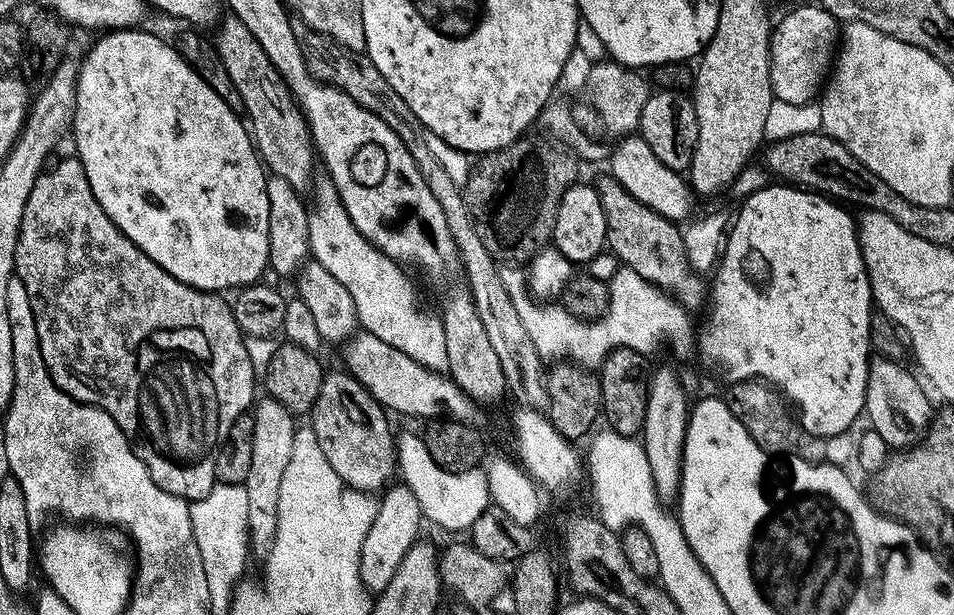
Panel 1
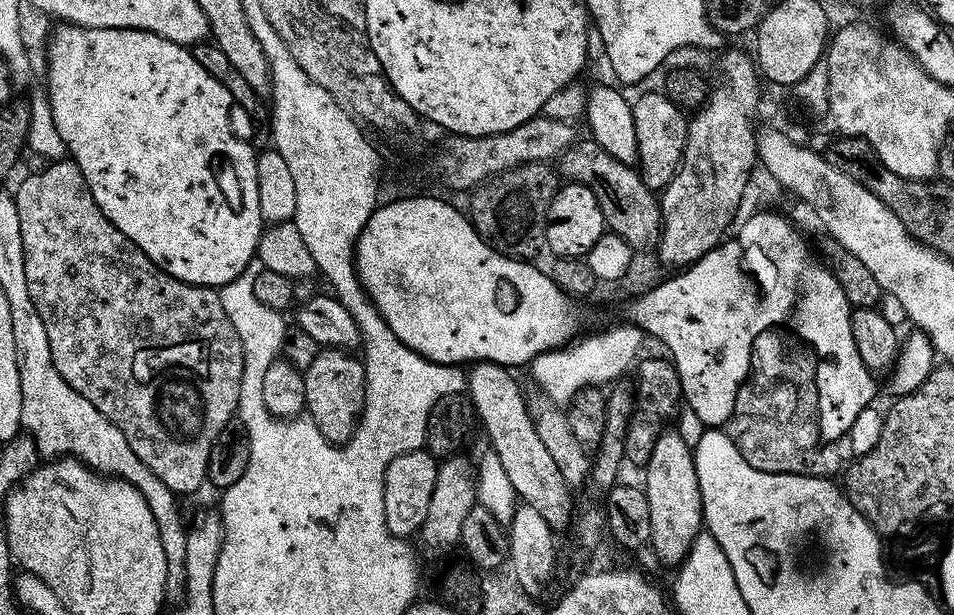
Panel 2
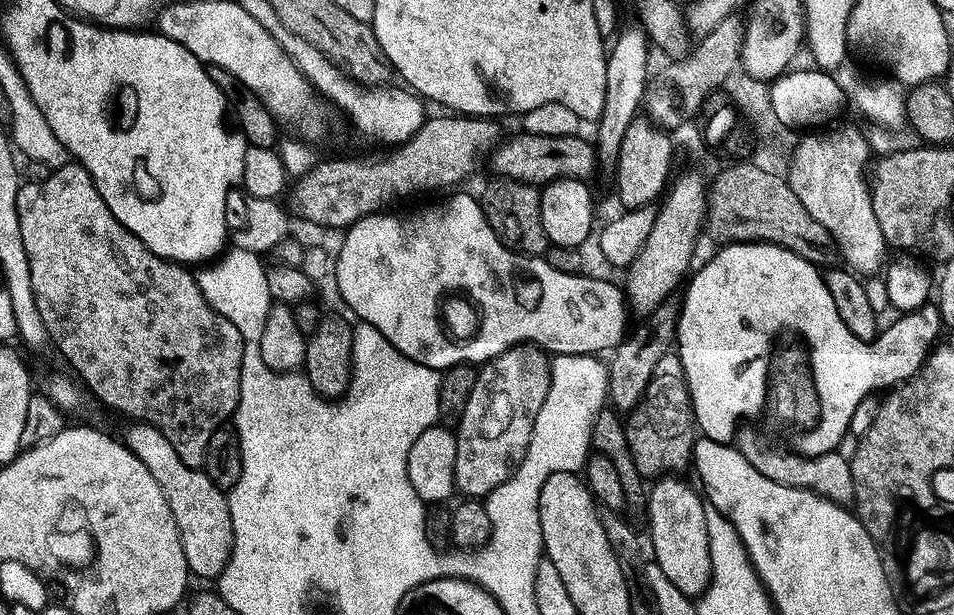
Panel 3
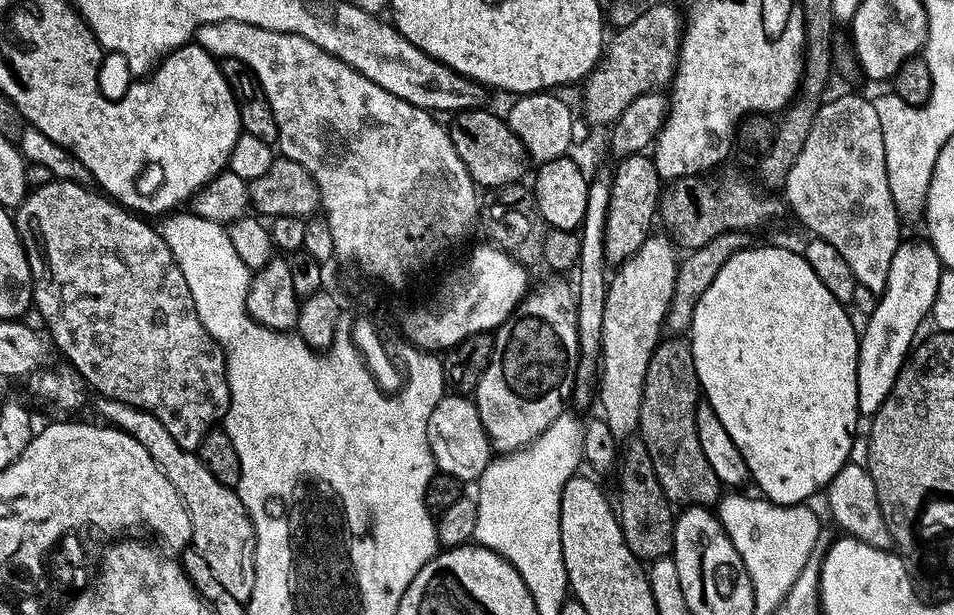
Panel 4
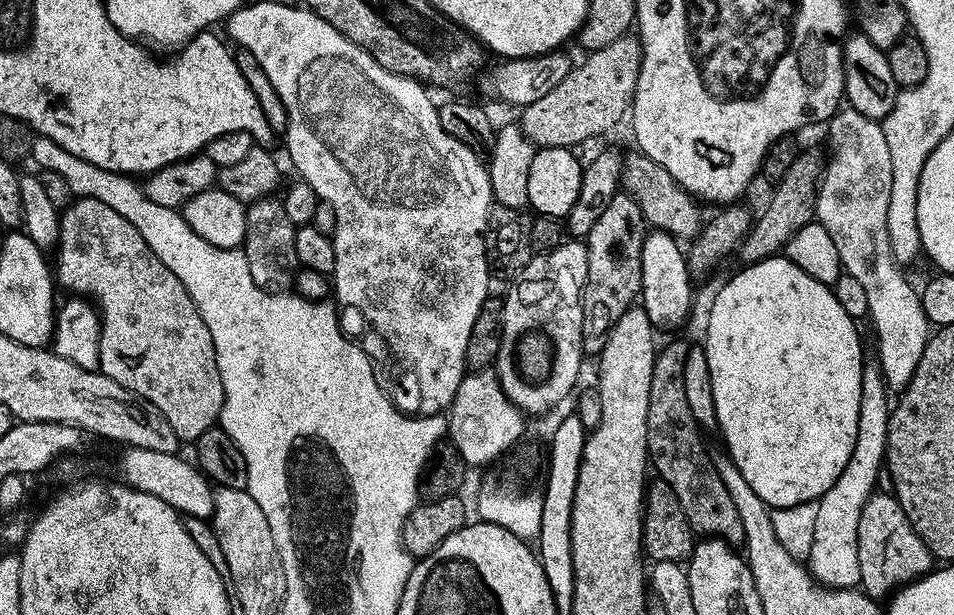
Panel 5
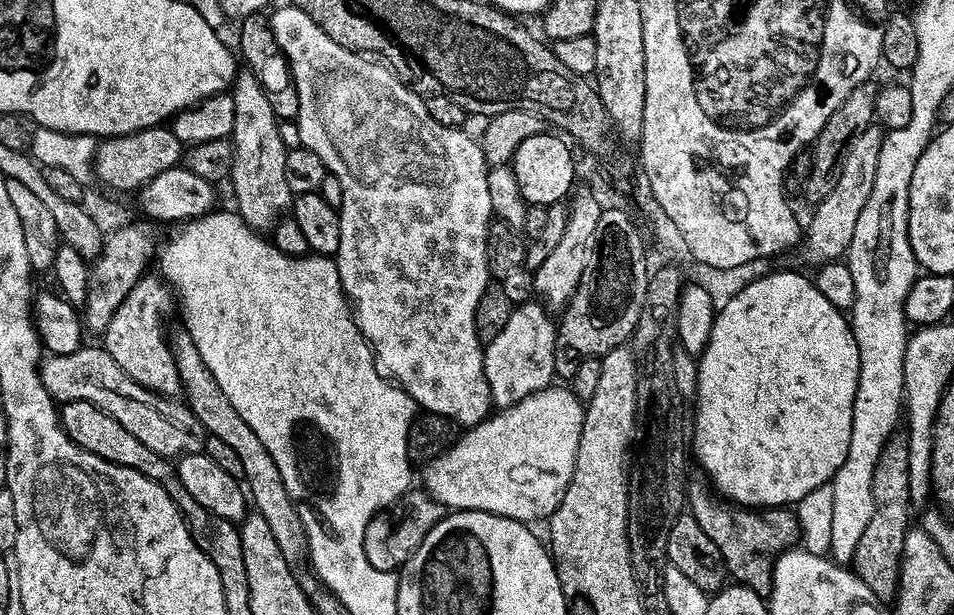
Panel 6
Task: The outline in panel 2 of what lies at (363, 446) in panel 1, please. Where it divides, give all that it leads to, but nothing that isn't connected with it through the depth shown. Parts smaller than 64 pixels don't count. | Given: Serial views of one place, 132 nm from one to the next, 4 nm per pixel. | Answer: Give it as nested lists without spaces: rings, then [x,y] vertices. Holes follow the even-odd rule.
[[[321,348],[314,362],[303,369],[306,415],[331,444],[341,446],[351,440],[352,433],[364,415],[364,395],[368,389],[364,361],[357,357],[355,360],[352,356],[355,355],[343,348]]]

